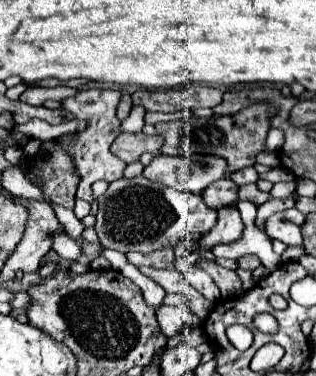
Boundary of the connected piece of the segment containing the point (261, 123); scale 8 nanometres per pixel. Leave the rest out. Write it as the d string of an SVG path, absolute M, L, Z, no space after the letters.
M250 105L236 115L212 115L212 117L188 117L184 121L170 121L170 123L156 123L144 125L144 133L160 135L164 139L162 153L164 155L190 155L190 153L204 153L204 155L222 155L228 159L228 173L238 171L242 167L254 165L256 155L264 151L264 139L270 131L268 121L270 109L266 105Z

